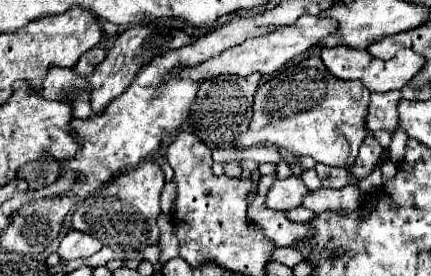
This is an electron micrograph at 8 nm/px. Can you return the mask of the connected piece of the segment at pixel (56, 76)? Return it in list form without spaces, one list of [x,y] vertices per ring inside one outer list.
[[[50,68],[44,80],[42,96],[48,100],[68,102],[72,106],[72,118],[86,120],[92,110],[88,102],[88,84],[86,80],[74,78],[72,68]]]

